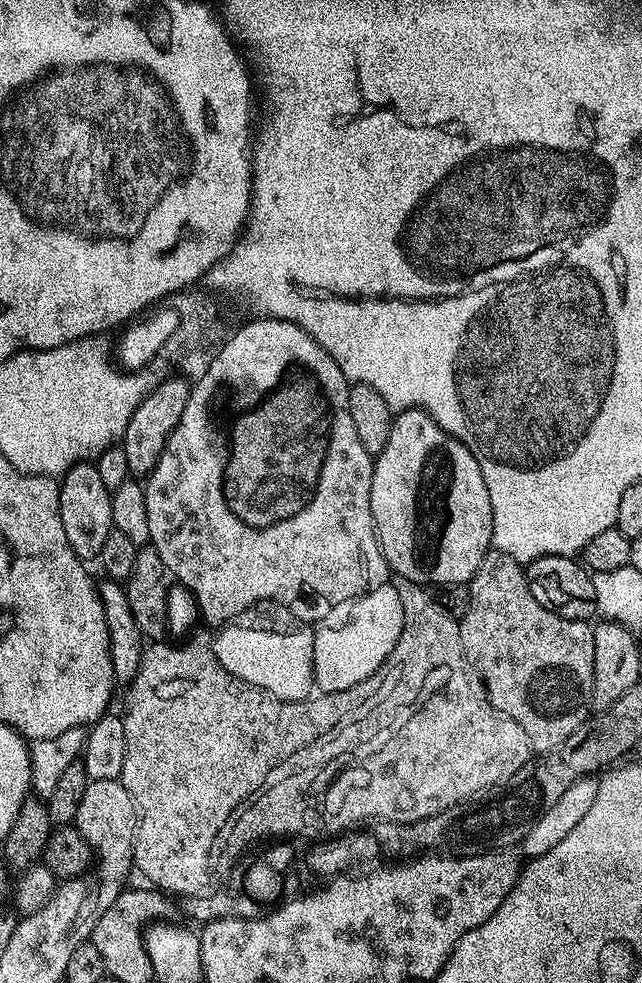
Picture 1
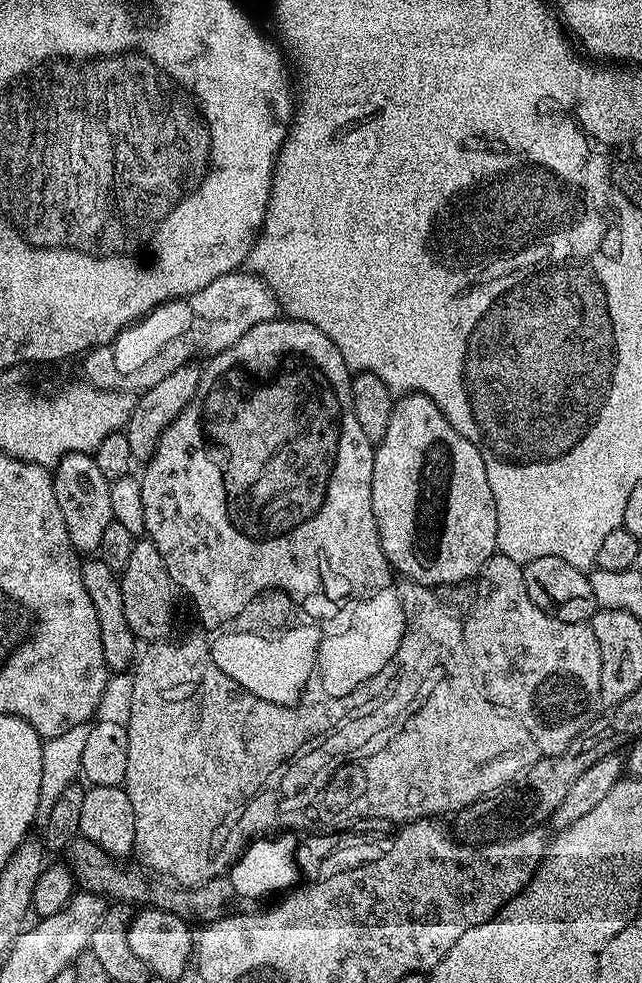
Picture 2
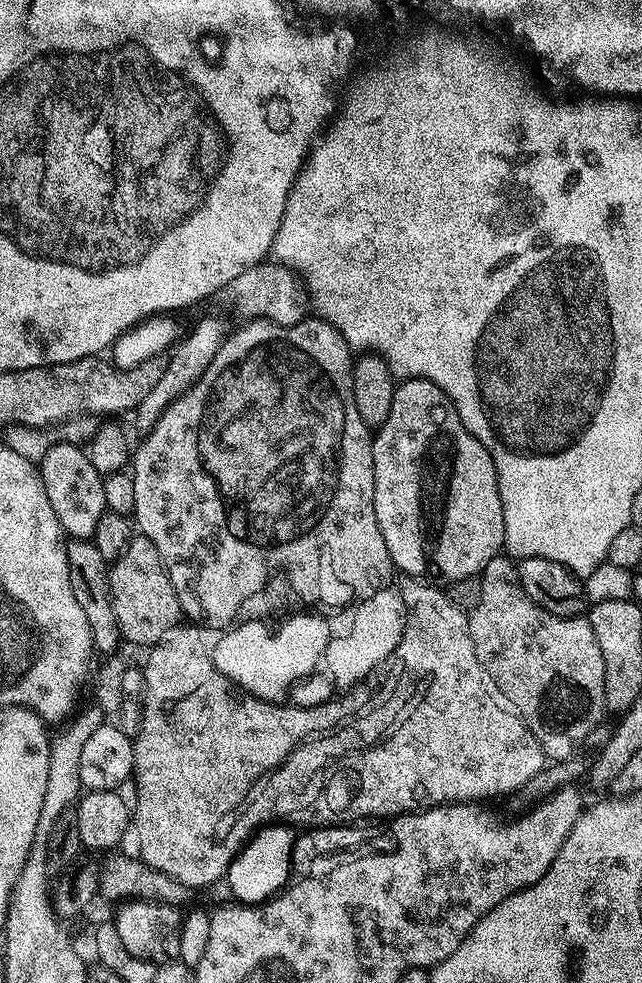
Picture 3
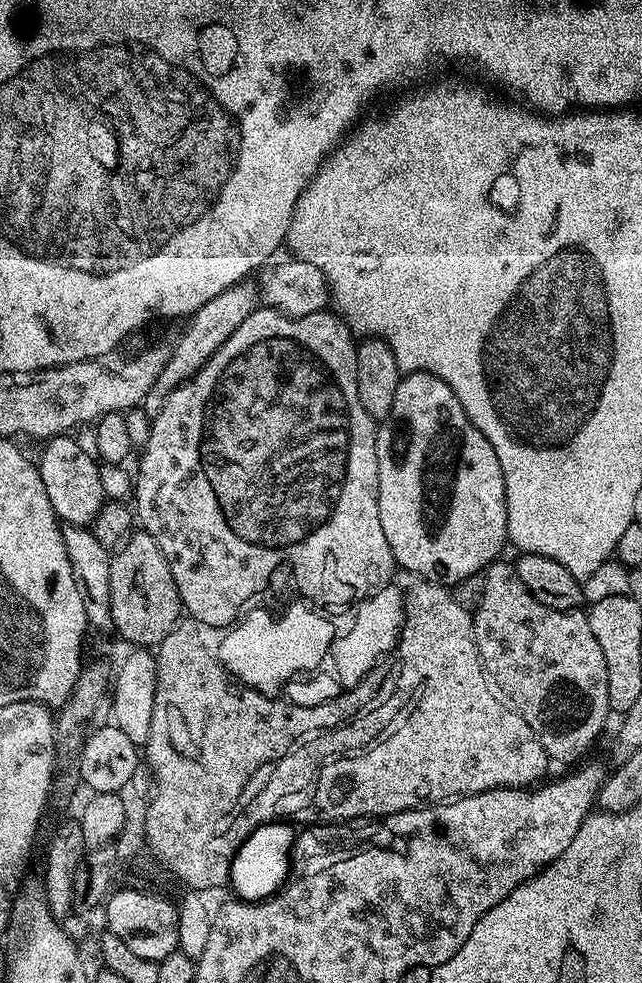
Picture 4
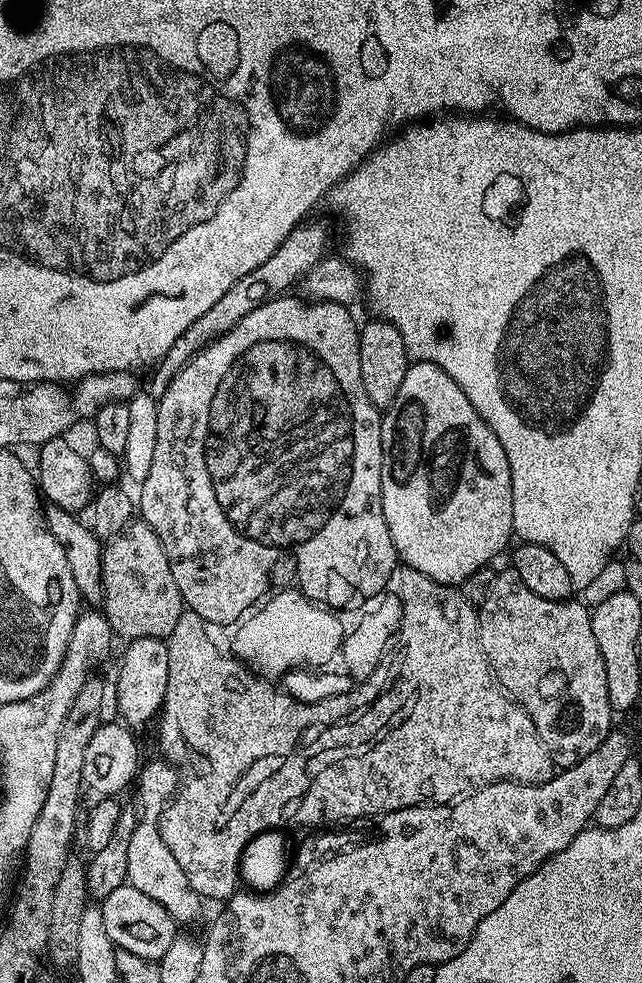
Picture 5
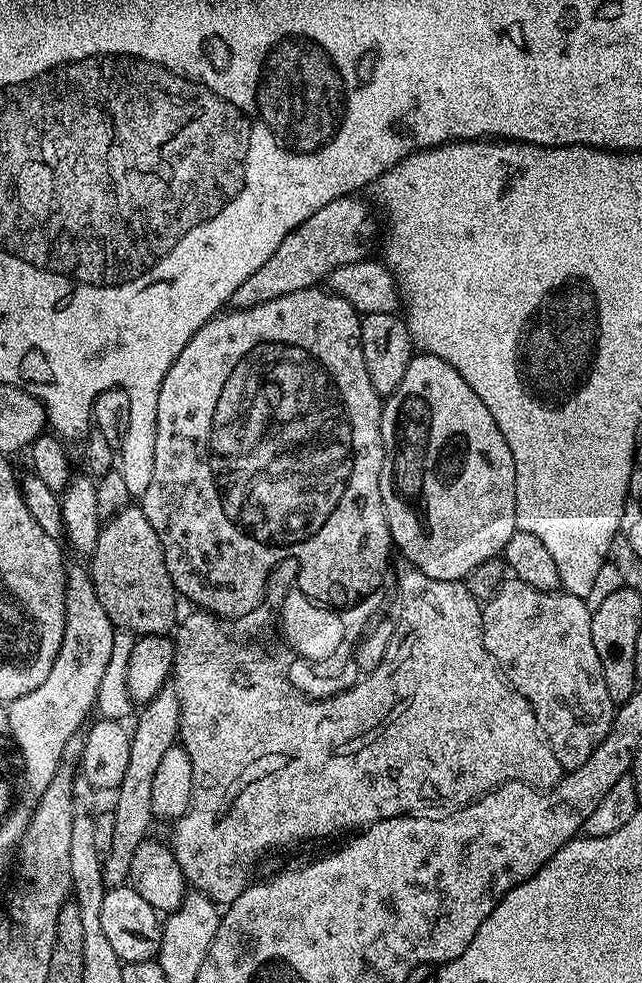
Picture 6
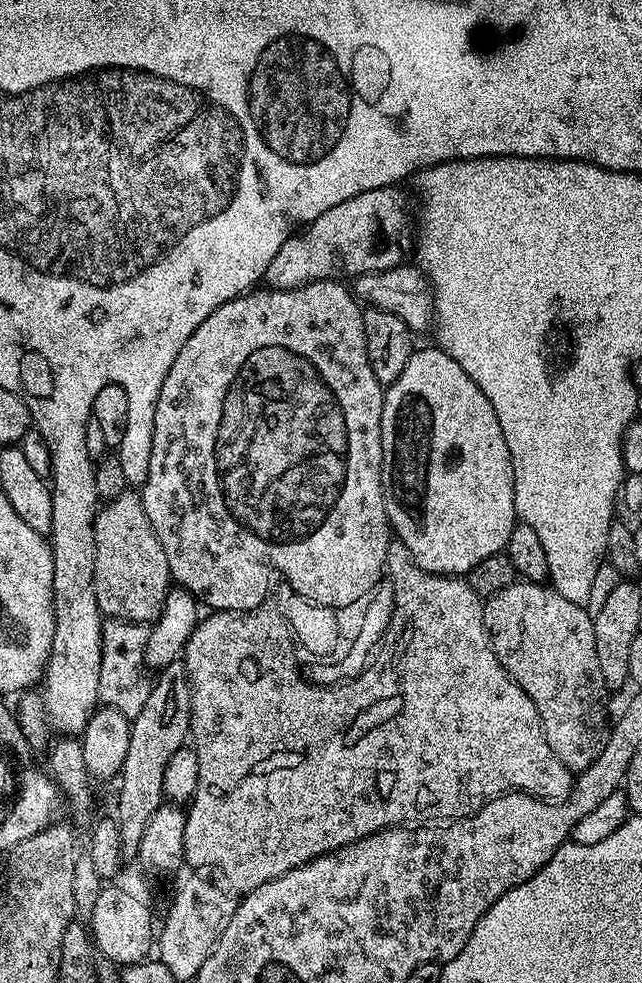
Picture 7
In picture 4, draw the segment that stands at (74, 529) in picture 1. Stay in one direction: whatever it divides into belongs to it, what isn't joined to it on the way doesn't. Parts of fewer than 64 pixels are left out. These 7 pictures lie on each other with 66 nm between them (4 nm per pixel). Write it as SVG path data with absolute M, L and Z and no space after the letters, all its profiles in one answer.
M72 434L53 436L40 452L38 467L42 486L46 486L46 498L50 498L50 506L54 506L57 517L65 525L91 525L92 519L106 502L100 477L101 465L91 451L88 452L75 440Z

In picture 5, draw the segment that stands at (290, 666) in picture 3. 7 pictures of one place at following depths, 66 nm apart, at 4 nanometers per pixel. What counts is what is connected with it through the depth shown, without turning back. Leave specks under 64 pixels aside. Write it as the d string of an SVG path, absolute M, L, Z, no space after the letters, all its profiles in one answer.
M296 596L279 598L276 605L243 628L236 639L233 655L246 666L256 663L257 667L266 669L266 673L282 675L288 672L291 664L326 661L337 649L341 627L342 624L334 619L332 612L317 612Z

